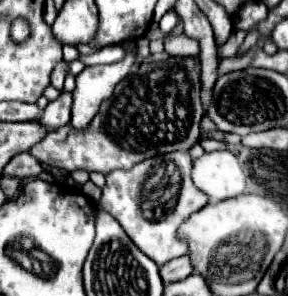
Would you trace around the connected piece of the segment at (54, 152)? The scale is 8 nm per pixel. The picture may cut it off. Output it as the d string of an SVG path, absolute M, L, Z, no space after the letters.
M175 56L163 62L143 62L115 86L113 96L101 104L101 110L93 122L89 122L89 130L63 126L61 130L49 132L29 152L49 168L65 172L81 168L109 174L117 168L127 170L157 154L189 150L199 140L199 122L203 116L199 90L201 84L195 58Z

